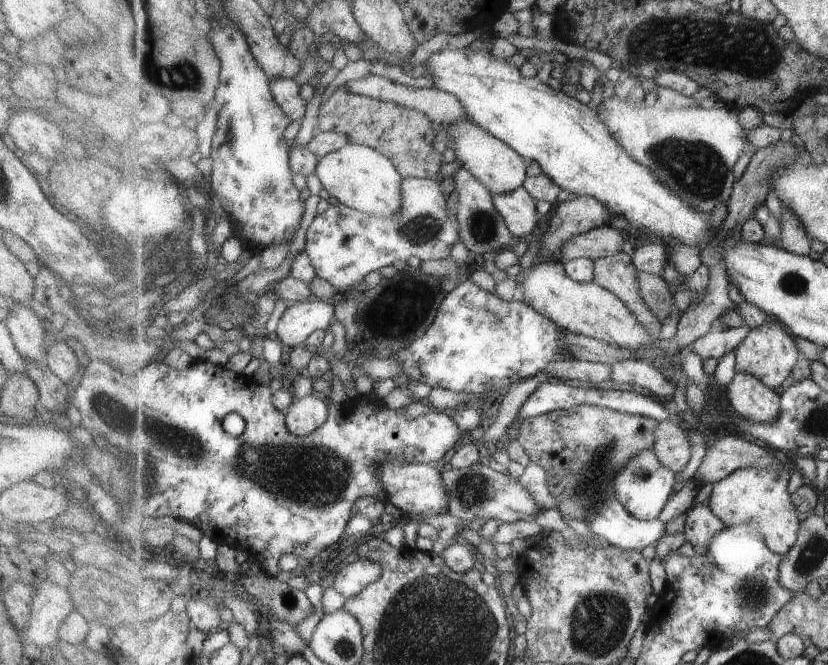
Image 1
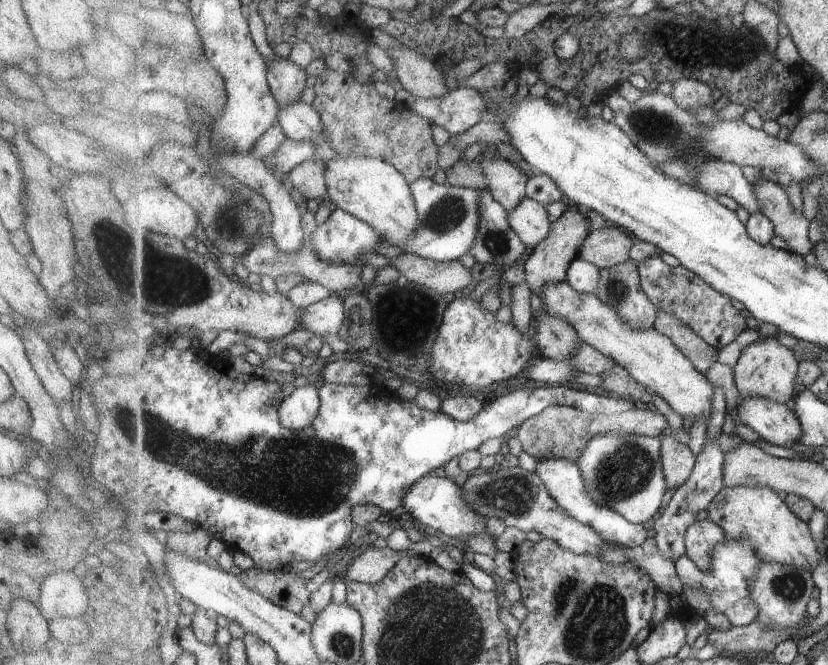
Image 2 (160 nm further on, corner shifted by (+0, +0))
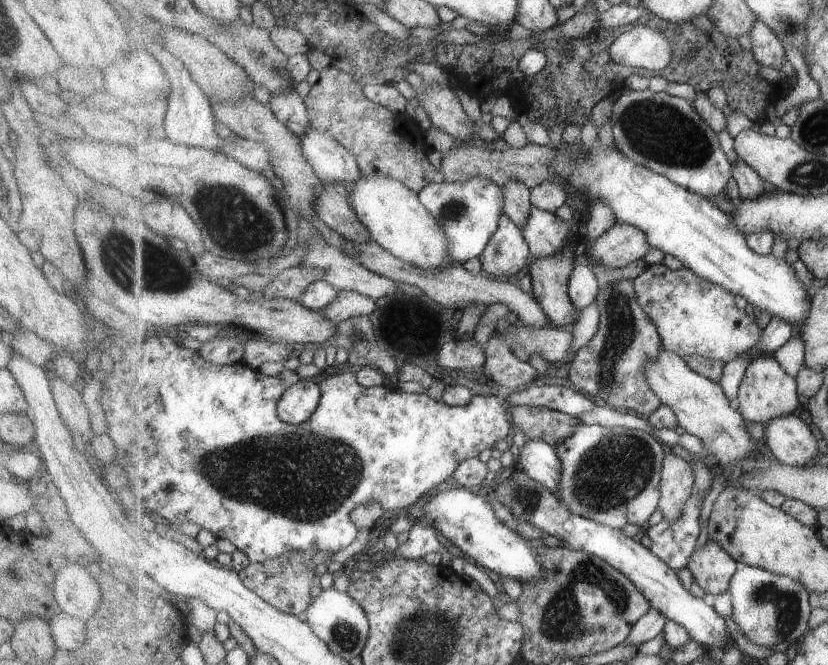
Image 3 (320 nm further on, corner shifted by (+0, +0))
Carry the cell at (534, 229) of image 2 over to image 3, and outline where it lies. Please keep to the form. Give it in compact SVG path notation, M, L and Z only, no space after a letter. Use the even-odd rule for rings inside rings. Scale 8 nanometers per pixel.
M533 207L530 219L521 229L533 258L549 258L565 251L570 244L572 226L551 211Z

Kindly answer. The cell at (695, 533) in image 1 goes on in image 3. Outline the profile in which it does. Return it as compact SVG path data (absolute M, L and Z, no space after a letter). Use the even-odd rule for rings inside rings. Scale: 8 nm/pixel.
M708 540L708 542L700 549L696 550L690 558L689 564L686 566L698 585L709 596L719 596L725 591L729 591L729 587L734 574L742 567L719 543Z

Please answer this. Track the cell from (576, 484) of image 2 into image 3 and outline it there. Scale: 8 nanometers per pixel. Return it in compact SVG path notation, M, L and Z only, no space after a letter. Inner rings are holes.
M541 439L528 440L522 449L515 451L515 455L517 468L550 488L558 496L561 484L561 459L554 446Z

